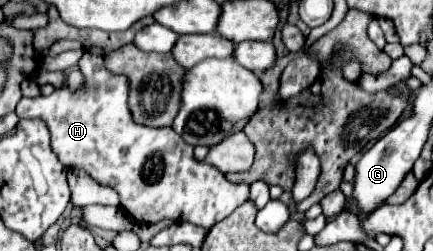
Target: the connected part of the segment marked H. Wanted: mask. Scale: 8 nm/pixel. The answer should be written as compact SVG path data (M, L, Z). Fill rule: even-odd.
M84 53L84 57L80 59L80 69L86 75L86 85L80 91L70 93L66 87L60 87L60 89L54 89L54 93L48 97L40 95L34 99L22 99L16 105L16 115L20 119L32 119L32 117L44 119L50 127L52 149L60 157L60 161L66 167L78 165L98 183L114 187L120 195L124 211L132 219L140 223L180 219L180 221L190 221L194 225L202 225L210 229L218 221L226 219L244 201L248 201L248 189L250 189L248 185L230 183L224 179L224 175L218 169L202 161L196 161L192 155L194 147L182 141L182 137L178 137L178 133L174 133L172 127L150 129L144 125L134 125L134 121L130 121L130 111L126 103L128 99L126 77L108 73L106 67L102 65L102 57Z

